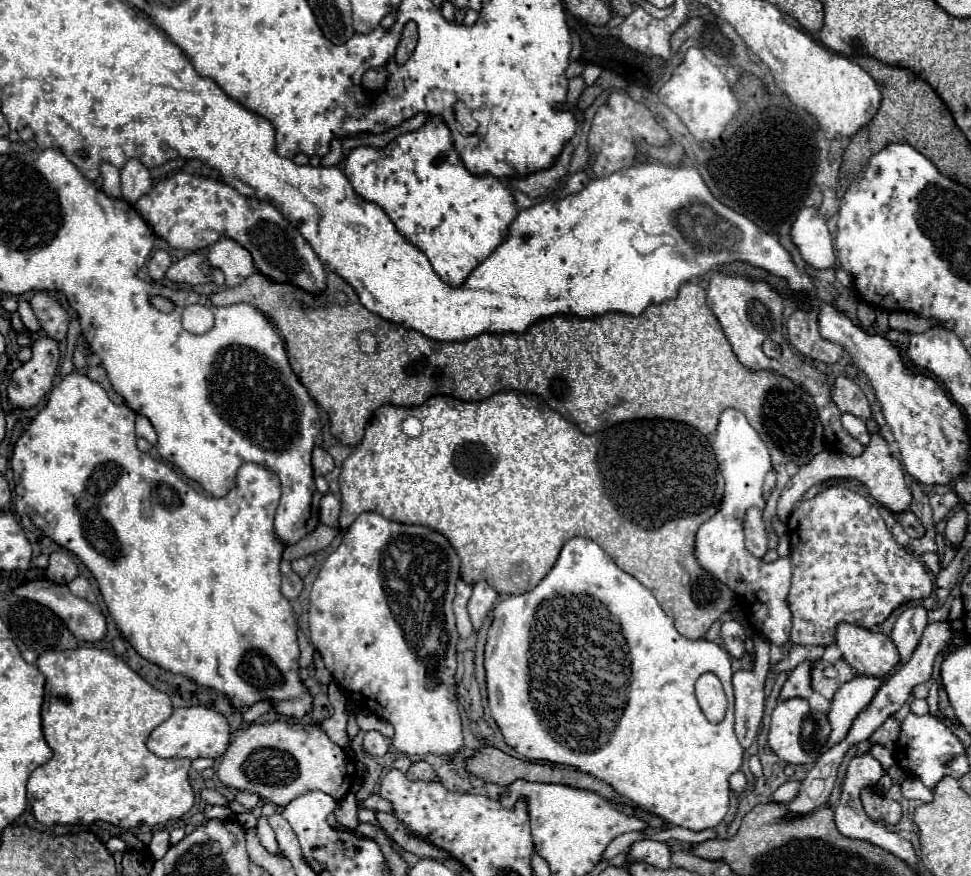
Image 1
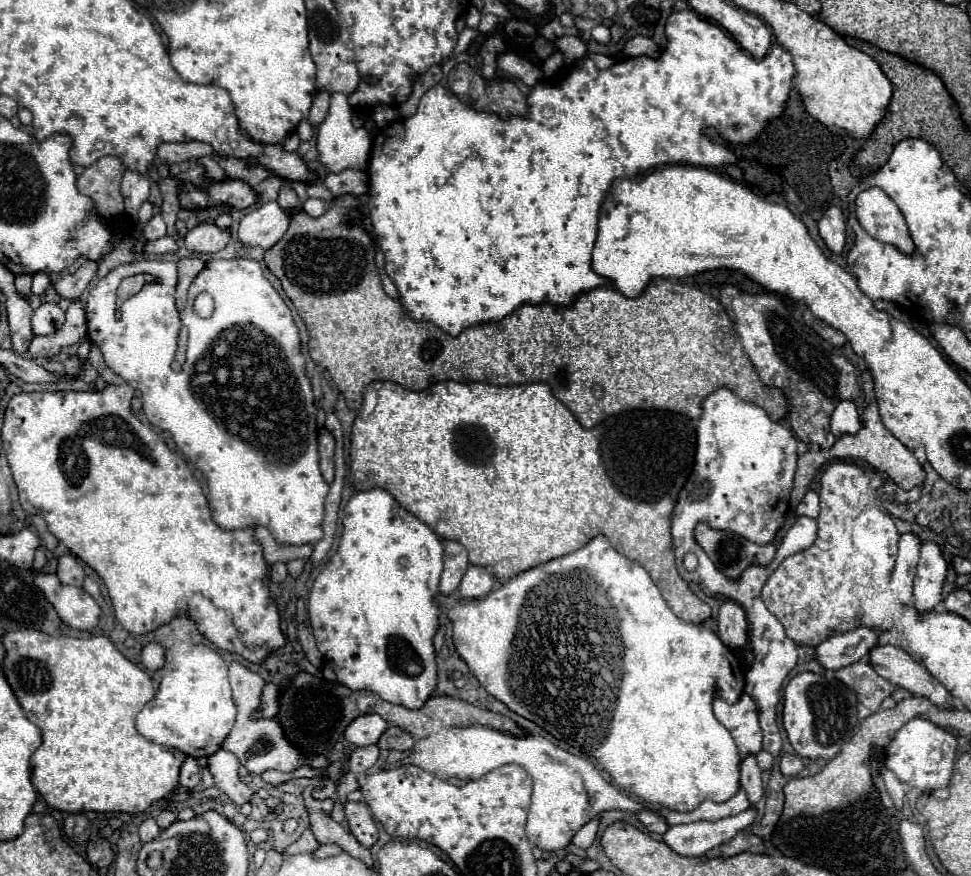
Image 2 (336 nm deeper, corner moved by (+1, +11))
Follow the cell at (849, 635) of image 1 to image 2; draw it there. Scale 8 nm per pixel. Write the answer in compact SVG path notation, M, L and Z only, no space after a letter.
M891 644L875 646L869 650L869 664L879 676L889 682L895 682L895 686L901 686L915 696L925 696L935 702L935 706L951 708L951 704L947 702L949 692L943 688L943 684L935 680L927 672L927 668L903 648Z

